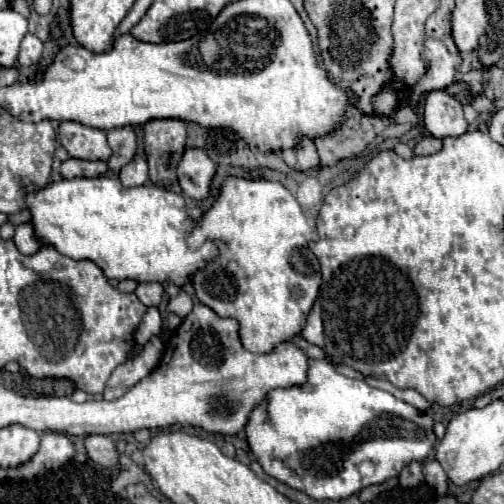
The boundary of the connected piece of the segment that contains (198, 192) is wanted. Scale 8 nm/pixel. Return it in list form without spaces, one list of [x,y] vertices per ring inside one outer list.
[[[186,148],[176,168],[176,176],[182,192],[198,200],[208,196],[214,172],[216,172],[214,162],[200,148]]]

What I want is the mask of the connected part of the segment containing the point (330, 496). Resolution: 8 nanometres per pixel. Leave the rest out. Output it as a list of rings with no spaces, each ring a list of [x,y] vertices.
[[[310,358],[306,382],[300,386],[270,390],[266,404],[258,404],[250,412],[244,430],[254,458],[268,476],[294,490],[306,492],[314,500],[344,500],[370,484],[380,484],[398,476],[402,466],[412,460],[426,460],[436,444],[432,424],[430,414],[422,414],[410,404],[396,400],[384,390],[372,388],[362,380],[346,378],[326,358]]]

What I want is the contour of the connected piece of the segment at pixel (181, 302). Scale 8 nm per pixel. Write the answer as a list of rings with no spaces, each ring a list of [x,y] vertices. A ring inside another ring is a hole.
[[[180,290],[178,296],[170,298],[170,304],[168,304],[165,314],[174,313],[178,314],[180,318],[184,318],[190,310],[192,310],[192,298],[184,290]]]

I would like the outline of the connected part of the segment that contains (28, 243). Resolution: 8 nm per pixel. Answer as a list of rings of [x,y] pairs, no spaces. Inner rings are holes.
[[[20,224],[20,226],[16,228],[14,244],[16,244],[16,248],[18,248],[22,254],[26,254],[26,256],[36,254],[38,248],[40,248],[40,244],[38,244],[36,238],[34,238],[34,232],[32,232],[32,226],[30,226],[30,224]]]

